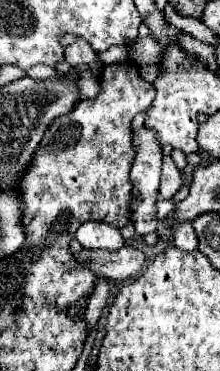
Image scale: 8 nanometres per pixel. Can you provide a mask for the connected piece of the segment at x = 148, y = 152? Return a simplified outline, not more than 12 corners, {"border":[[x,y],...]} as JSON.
{"border":[[145,127],[133,137],[131,223],[157,231],[161,145]]}

